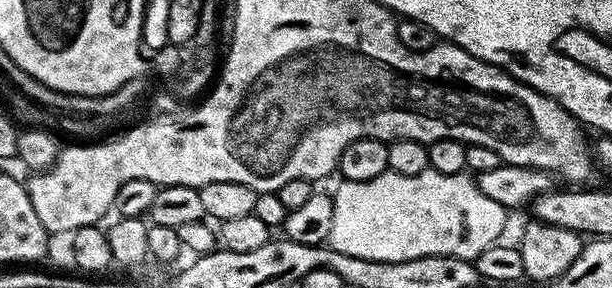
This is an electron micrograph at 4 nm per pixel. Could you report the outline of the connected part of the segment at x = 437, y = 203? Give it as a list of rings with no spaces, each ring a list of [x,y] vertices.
[[[428,168],[421,171],[421,175],[401,175],[388,171],[377,175],[377,179],[343,181],[340,186],[332,196],[332,227],[326,244],[345,255],[357,255],[357,259],[408,261],[429,255],[453,255],[474,262],[481,251],[502,238],[499,236],[509,217],[508,210],[503,209],[501,203],[493,203],[489,195],[483,194],[478,180],[472,179],[466,172],[441,175]]]

